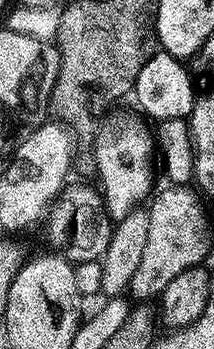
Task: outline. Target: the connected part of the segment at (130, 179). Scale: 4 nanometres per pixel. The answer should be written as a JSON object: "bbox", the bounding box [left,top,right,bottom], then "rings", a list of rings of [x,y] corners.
{"bbox":[93,114,157,221],"rings":[[[112,114],[100,126],[93,144],[95,143],[95,171],[99,174],[97,187],[103,196],[107,215],[113,221],[118,221],[136,210],[142,204],[139,202],[152,194],[156,186],[154,183],[157,167],[156,164],[155,167],[151,164],[151,154],[156,154],[157,144],[153,138],[152,128],[147,128],[148,124],[138,114],[114,115]]]}

